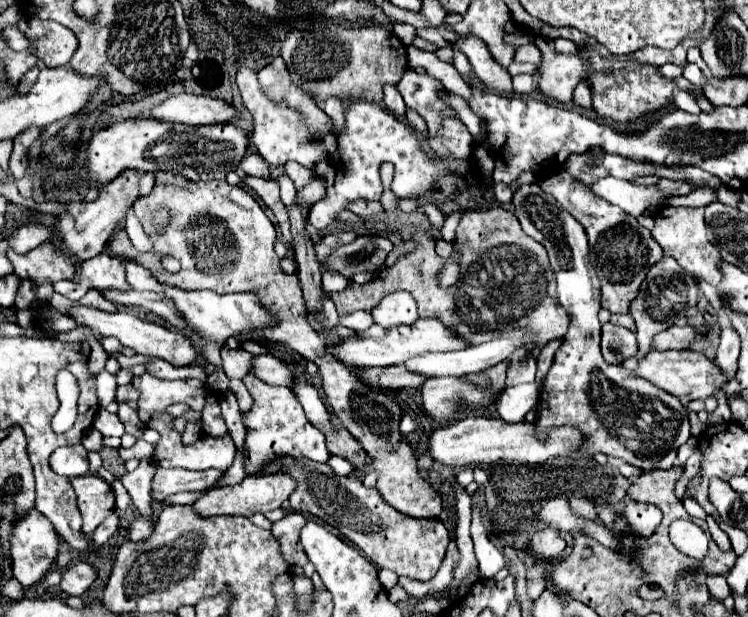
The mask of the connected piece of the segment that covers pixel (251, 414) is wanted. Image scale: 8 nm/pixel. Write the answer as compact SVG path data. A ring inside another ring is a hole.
M245 375L243 383L253 397L251 409L247 413L243 413L243 425L247 429L245 447L243 447L245 475L259 473L267 463L271 463L283 455L291 455L295 459L307 457L317 463L327 463L329 451L325 447L325 437L319 435L319 431L315 431L315 427L311 427L311 423L307 421L307 417L303 413L301 403L295 399L293 391L289 391L287 387L271 387L253 375Z

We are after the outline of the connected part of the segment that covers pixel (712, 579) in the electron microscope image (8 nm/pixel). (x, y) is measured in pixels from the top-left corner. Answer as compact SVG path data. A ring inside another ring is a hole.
M707 575L707 589L719 601L723 601L727 595L731 595L731 589L723 575Z

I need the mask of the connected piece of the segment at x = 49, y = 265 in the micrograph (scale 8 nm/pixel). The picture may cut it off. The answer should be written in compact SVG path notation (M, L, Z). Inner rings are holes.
M51 241L37 245L35 249L27 251L25 255L10 248L6 254L15 267L15 275L19 275L21 279L31 279L37 285L45 283L45 281L57 283L61 279L73 279L77 273L77 265L75 265L73 257L65 255Z

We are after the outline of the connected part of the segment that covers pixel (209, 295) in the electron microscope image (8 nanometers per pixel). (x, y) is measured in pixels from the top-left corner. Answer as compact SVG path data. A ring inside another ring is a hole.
M163 285L163 289L165 289L165 295L175 301L177 309L183 313L185 321L193 329L193 339L199 345L201 355L217 367L221 365L219 349L231 335L239 335L239 333L253 331L253 329L267 329L267 327L277 325L275 313L269 311L269 307L265 307L255 293L217 295L213 291L181 291L181 289L169 287L169 285Z

